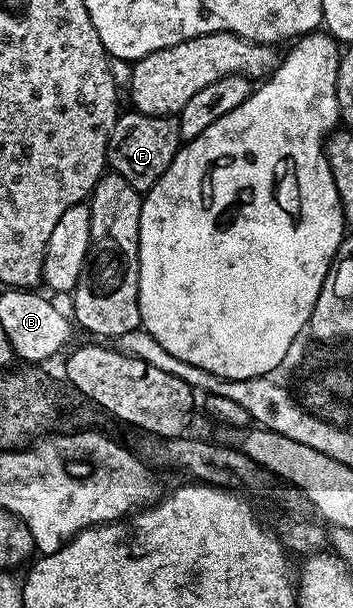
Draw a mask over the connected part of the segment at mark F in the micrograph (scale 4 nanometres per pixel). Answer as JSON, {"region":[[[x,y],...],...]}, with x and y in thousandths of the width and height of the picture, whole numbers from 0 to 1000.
{"region":[[[380,183],[340,184],[326,199],[320,215],[303,237],[303,270],[312,283],[343,288],[365,308],[377,308],[399,321],[422,316],[467,288],[479,268],[501,255],[513,237],[507,202],[496,192],[448,192]]]}

